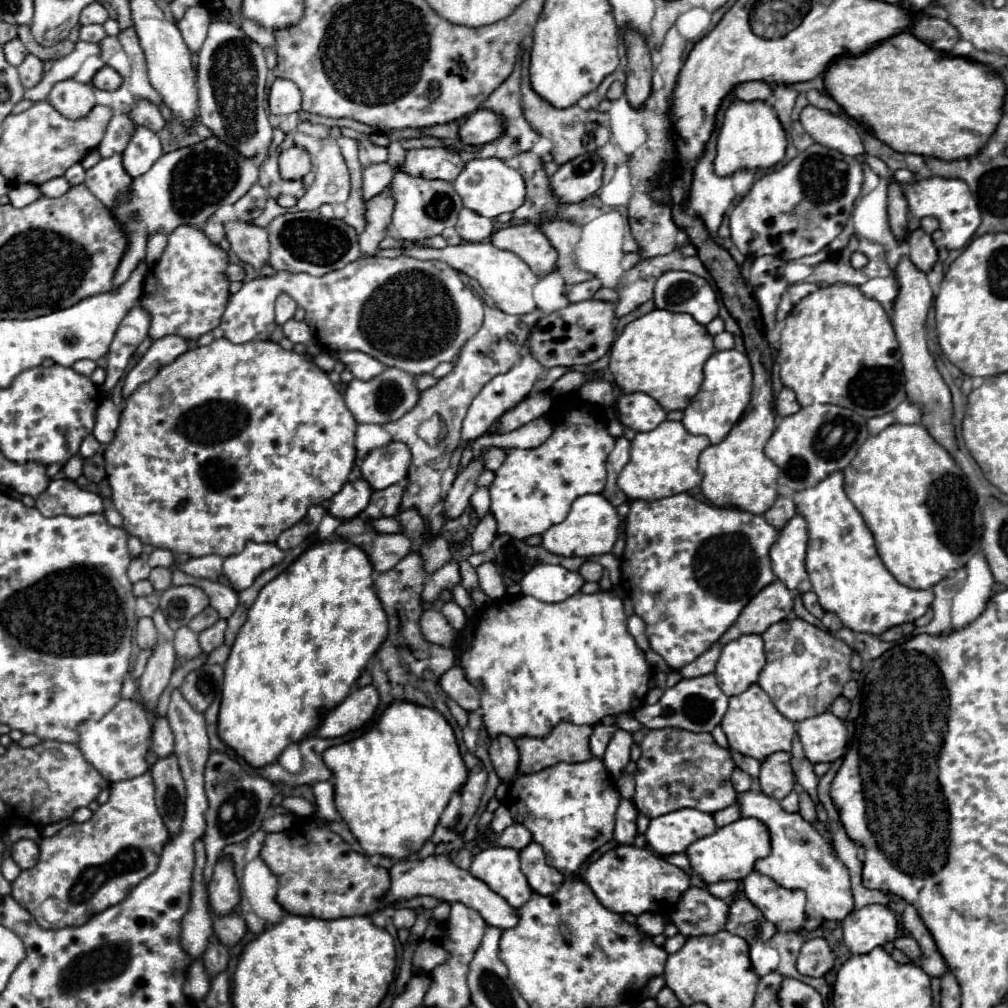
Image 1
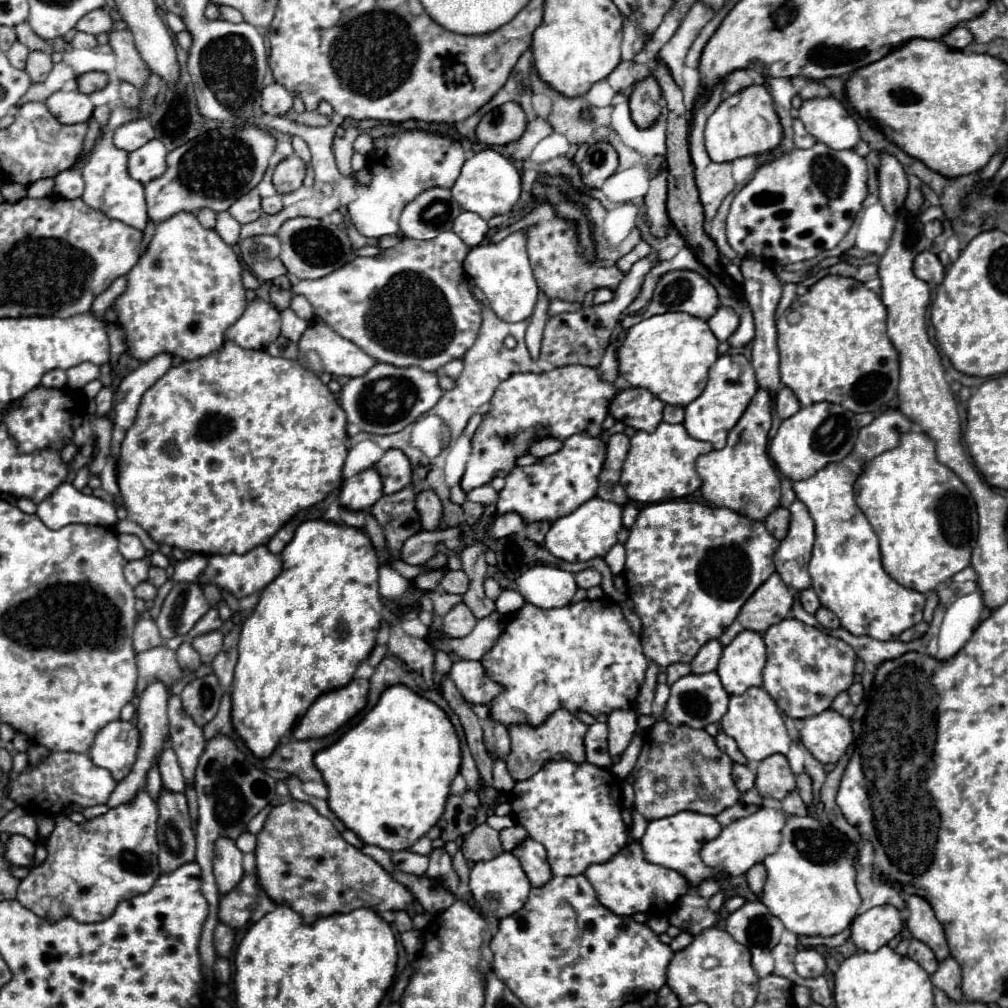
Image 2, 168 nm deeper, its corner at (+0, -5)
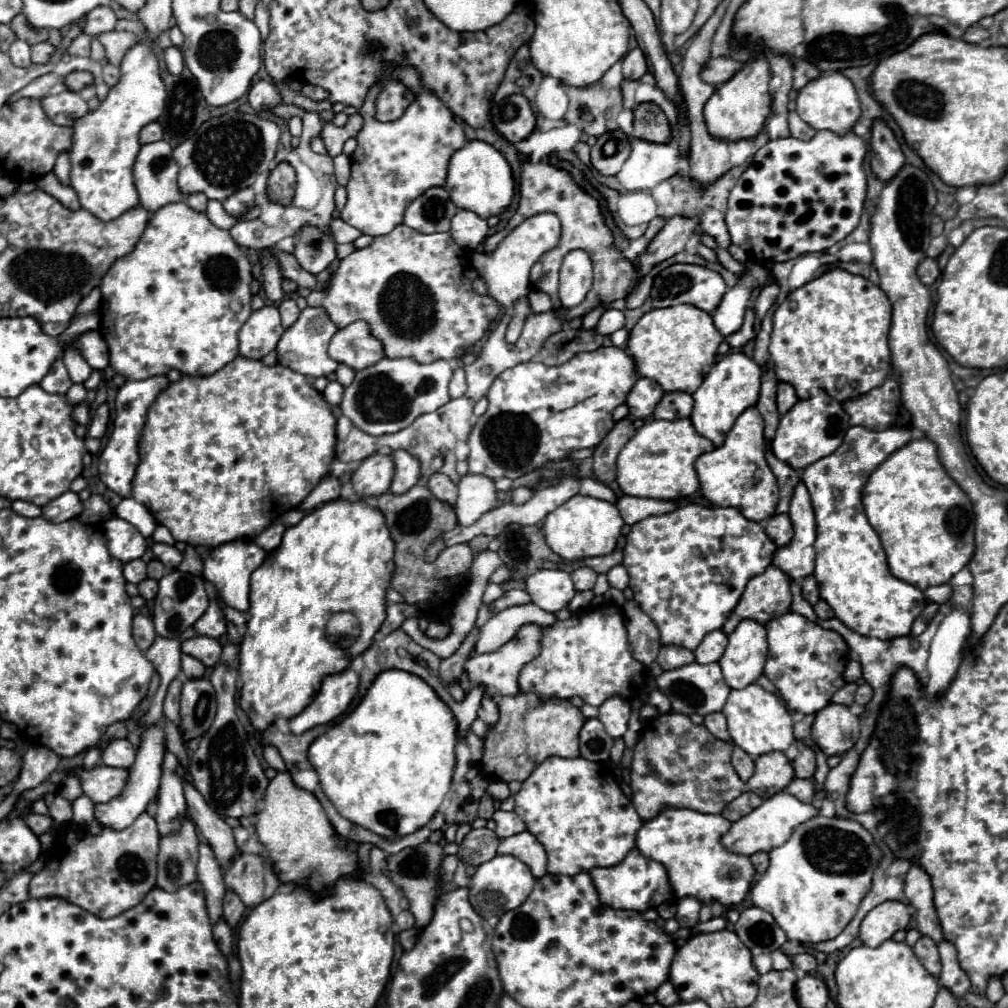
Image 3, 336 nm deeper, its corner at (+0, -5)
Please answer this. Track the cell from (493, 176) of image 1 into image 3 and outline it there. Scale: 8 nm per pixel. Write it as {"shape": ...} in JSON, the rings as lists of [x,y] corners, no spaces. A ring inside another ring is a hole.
{"shape":[[[469,141],[449,159],[445,189],[459,209],[475,211],[479,217],[487,219],[491,215],[499,215],[511,203],[515,183],[509,163],[495,147],[485,141]]]}

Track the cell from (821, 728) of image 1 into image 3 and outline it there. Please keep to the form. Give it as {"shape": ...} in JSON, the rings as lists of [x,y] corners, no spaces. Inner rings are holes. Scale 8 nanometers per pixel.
{"shape":[[[829,703],[823,711],[817,711],[813,723],[813,741],[821,751],[831,755],[843,755],[859,739],[859,717],[849,711],[847,705]]]}

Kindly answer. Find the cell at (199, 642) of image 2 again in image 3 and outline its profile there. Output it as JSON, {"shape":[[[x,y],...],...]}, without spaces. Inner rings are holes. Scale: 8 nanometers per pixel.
{"shape":[[[195,635],[195,637],[187,639],[187,641],[181,641],[181,651],[185,655],[191,655],[191,657],[199,659],[205,667],[215,667],[219,663],[221,645],[219,645],[217,639]]]}

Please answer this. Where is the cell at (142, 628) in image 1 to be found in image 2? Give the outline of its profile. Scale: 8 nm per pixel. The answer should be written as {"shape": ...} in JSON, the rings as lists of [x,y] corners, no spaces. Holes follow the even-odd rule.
{"shape":[[[139,619],[133,631],[133,645],[135,651],[147,651],[153,647],[163,645],[163,639],[159,635],[159,629],[155,627],[153,619]]]}

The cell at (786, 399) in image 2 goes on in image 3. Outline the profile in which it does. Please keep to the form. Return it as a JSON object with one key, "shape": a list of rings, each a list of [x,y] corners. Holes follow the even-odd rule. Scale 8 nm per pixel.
{"shape":[[[779,381],[779,391],[777,391],[777,411],[781,415],[785,415],[795,403],[797,403],[797,395],[795,395],[795,389],[789,385],[789,383],[783,383]]]}

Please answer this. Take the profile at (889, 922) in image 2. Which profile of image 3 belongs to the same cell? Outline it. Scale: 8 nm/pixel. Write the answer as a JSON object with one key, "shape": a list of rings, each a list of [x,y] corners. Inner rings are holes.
{"shape":[[[885,901],[871,909],[861,923],[861,941],[869,947],[879,947],[883,941],[891,939],[895,931],[907,929],[911,915],[907,905],[901,901]]]}

